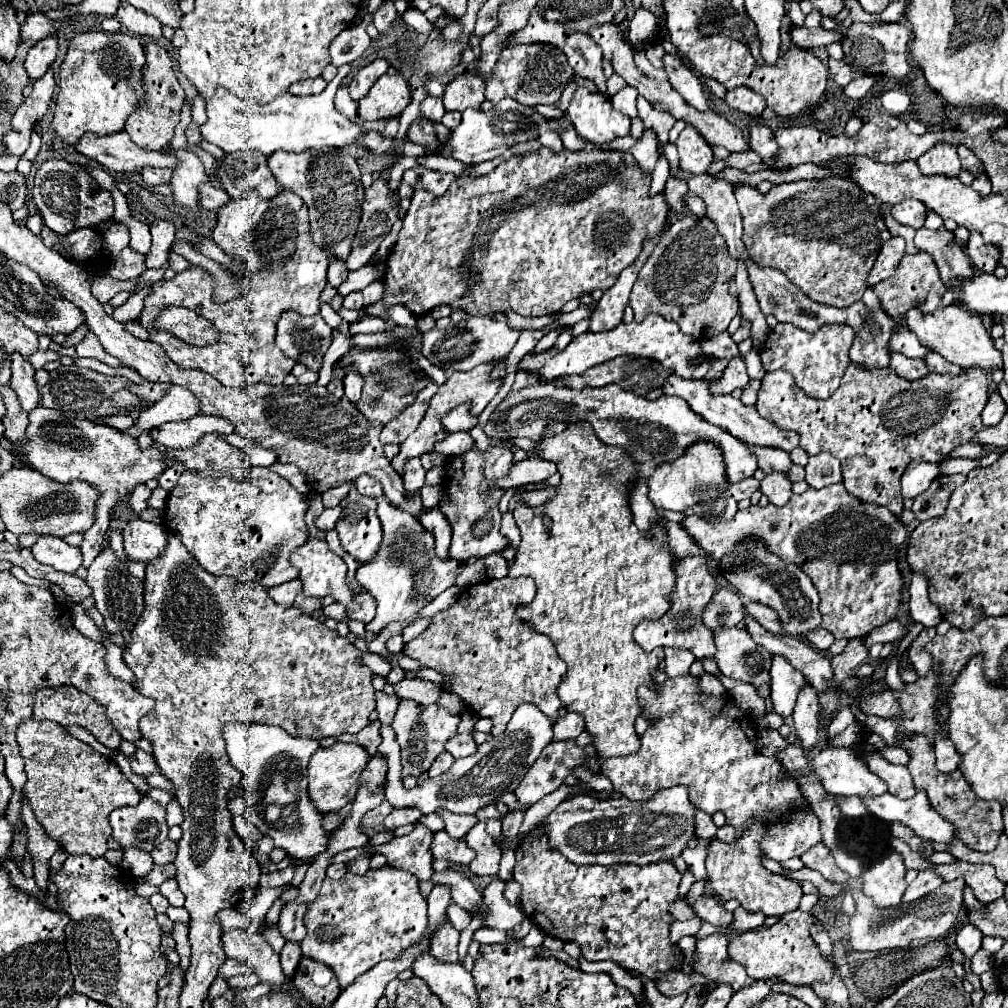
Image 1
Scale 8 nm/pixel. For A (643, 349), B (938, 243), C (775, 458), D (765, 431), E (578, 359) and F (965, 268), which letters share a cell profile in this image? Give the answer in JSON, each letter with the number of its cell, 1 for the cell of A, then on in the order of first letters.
{"A":1,"B":2,"C":3,"D":4,"E":1,"F":2}

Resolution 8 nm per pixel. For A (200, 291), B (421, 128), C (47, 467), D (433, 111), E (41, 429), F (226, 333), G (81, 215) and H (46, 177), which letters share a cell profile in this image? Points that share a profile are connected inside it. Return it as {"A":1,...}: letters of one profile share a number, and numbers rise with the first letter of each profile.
{"A":1,"B":2,"C":3,"D":4,"E":3,"F":1,"G":5,"H":5}

